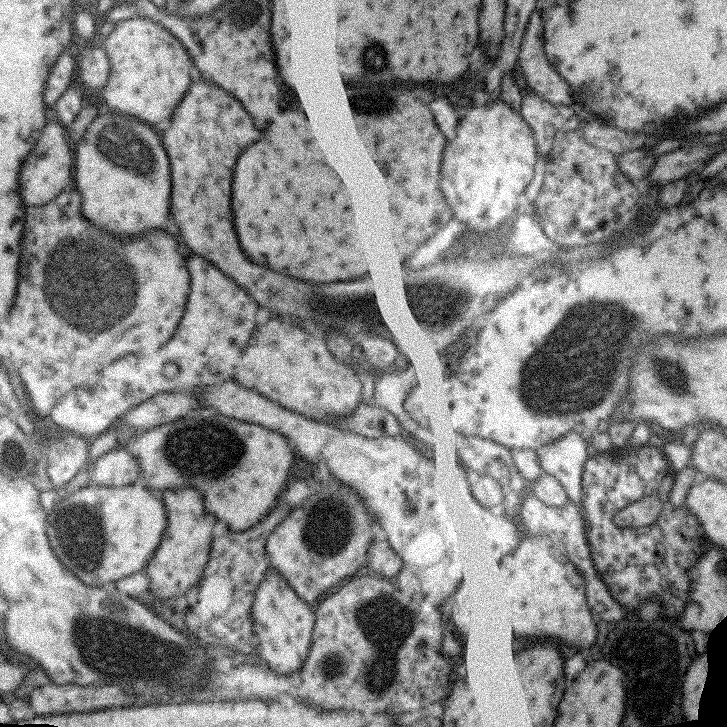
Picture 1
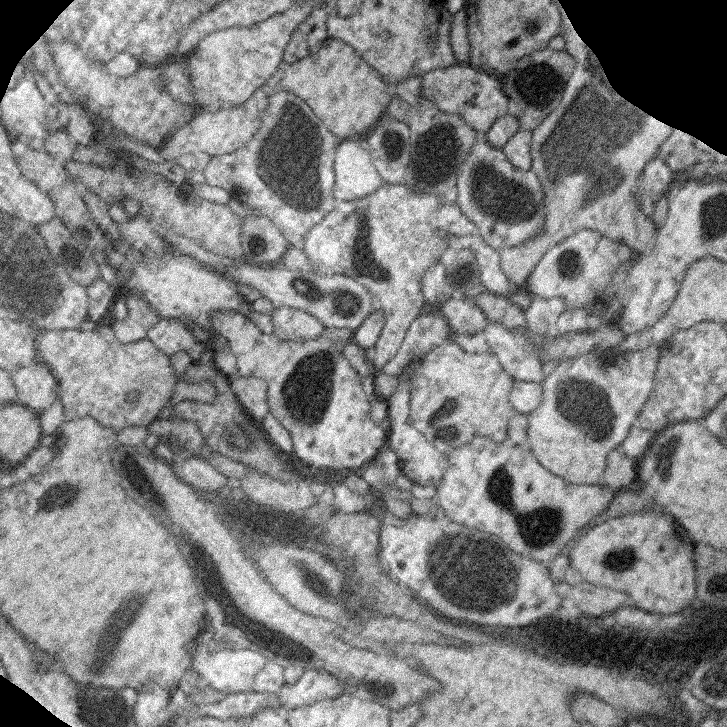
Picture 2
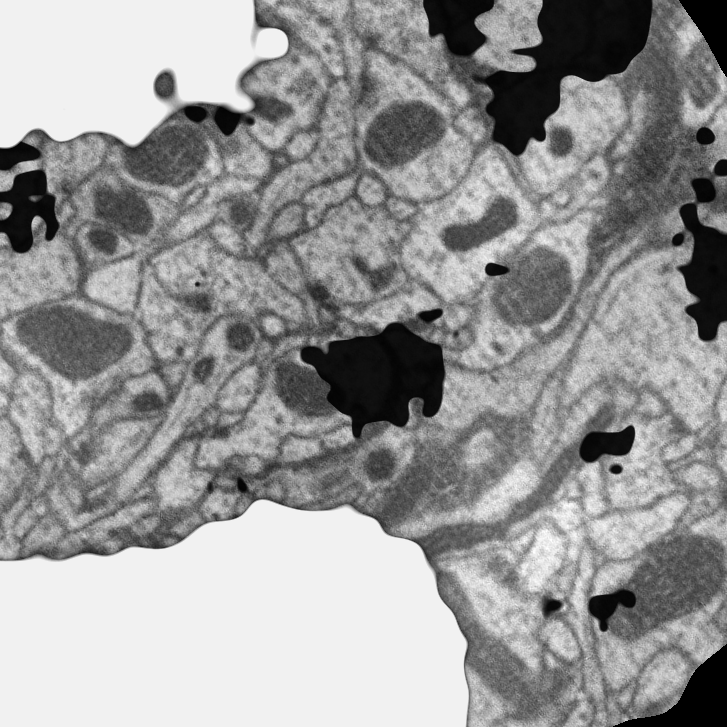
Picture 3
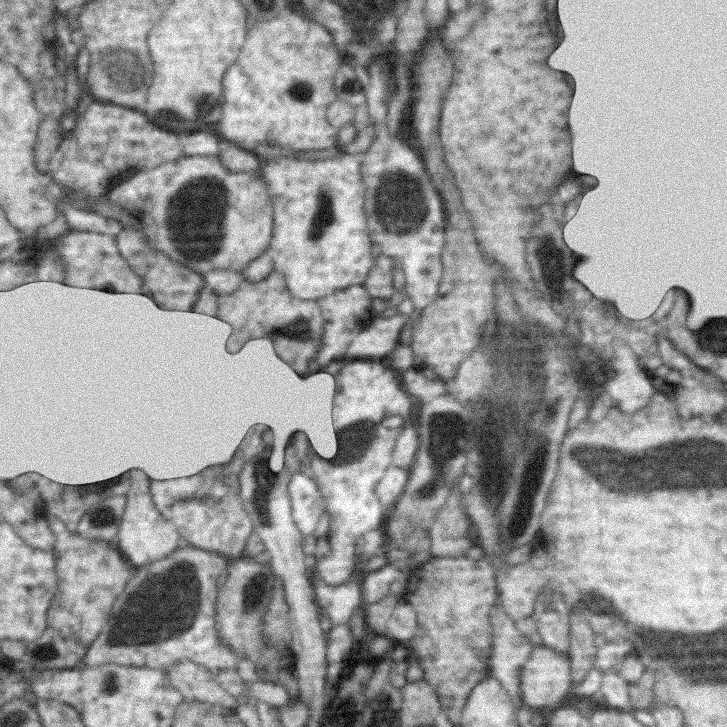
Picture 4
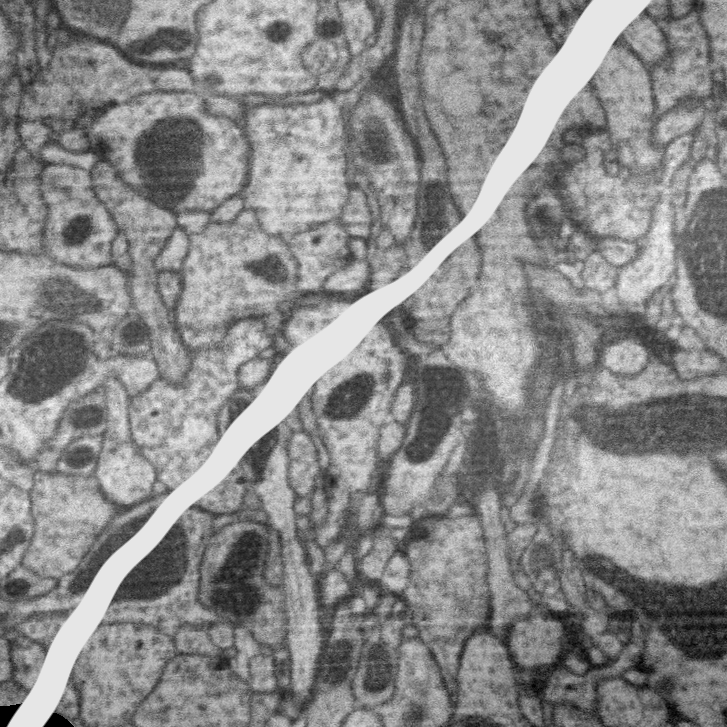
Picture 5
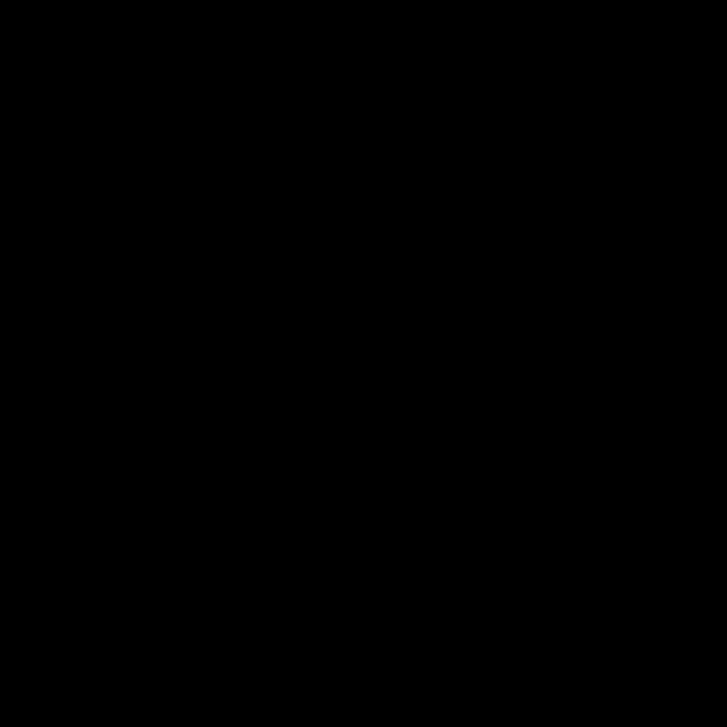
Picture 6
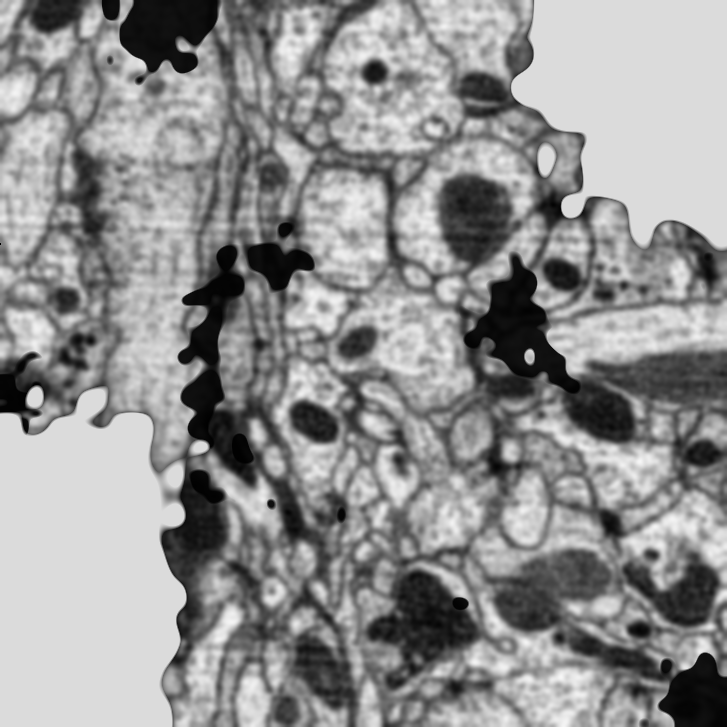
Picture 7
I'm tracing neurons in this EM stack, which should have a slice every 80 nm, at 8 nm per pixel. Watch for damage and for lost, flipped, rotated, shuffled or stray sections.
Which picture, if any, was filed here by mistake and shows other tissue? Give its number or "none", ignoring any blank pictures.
1

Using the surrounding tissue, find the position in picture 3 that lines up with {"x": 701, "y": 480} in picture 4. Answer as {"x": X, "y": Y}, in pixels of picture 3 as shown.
{"x": 497, "y": 695}

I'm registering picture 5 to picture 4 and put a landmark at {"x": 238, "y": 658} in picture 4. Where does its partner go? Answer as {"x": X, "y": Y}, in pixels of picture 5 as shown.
{"x": 228, "y": 611}

